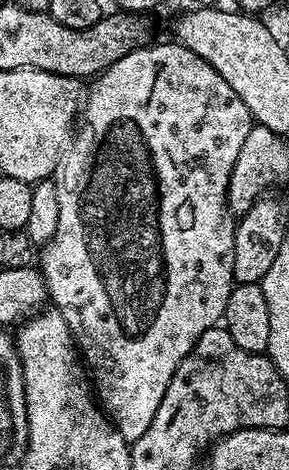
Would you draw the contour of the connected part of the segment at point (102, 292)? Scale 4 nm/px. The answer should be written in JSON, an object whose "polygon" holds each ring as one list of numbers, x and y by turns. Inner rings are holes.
{"polygon":[[149,43,143,49,130,51,130,55,122,55,122,59,115,61,105,73,99,74,87,86,74,126,74,136,58,169,58,231,54,231,50,240,44,242,39,250,38,262,51,304,62,315,62,319,66,319,76,338,100,408,108,414,108,420,120,432,122,439,129,443,146,435,154,414,158,412,158,403,162,403,162,395,166,395,166,387,170,387,170,379,174,379,174,371,178,371,182,359,190,355,206,331,221,324,226,311,226,299,230,299,234,284,232,272,236,221,228,209,230,171,234,171,238,151,242,151,242,142,246,140,246,135,250,135,254,124,250,111,246,111,246,103,238,99,230,83,226,83,226,79,222,79,222,75,218,75,218,71,214,71,206,59,175,43,156,44]]}

